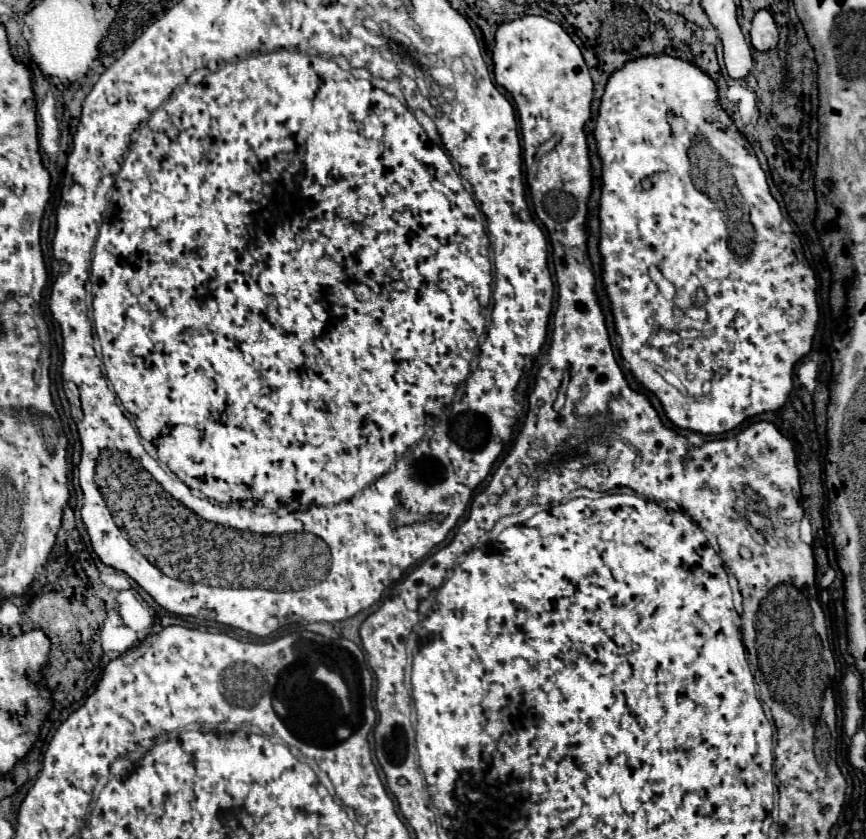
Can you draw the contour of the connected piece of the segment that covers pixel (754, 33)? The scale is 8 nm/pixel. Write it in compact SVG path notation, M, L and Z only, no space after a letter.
M766 9L756 11L756 15L752 19L750 39L752 39L752 47L756 51L770 51L778 45L778 27L776 27L770 11L766 11Z

